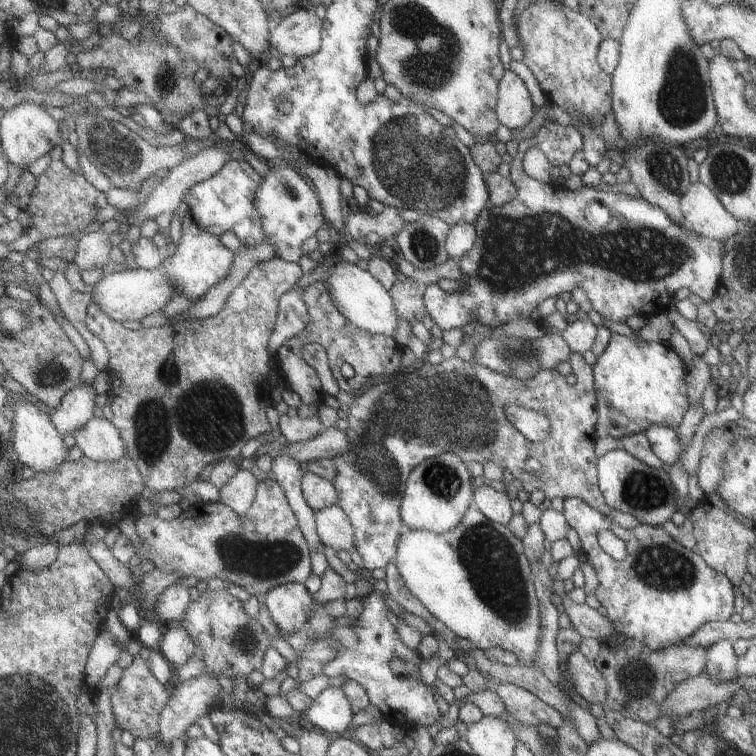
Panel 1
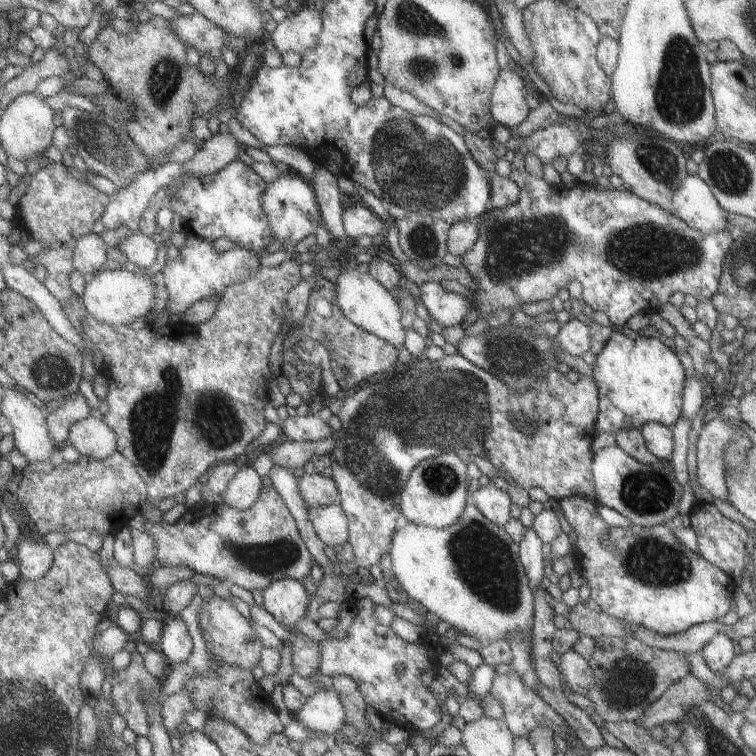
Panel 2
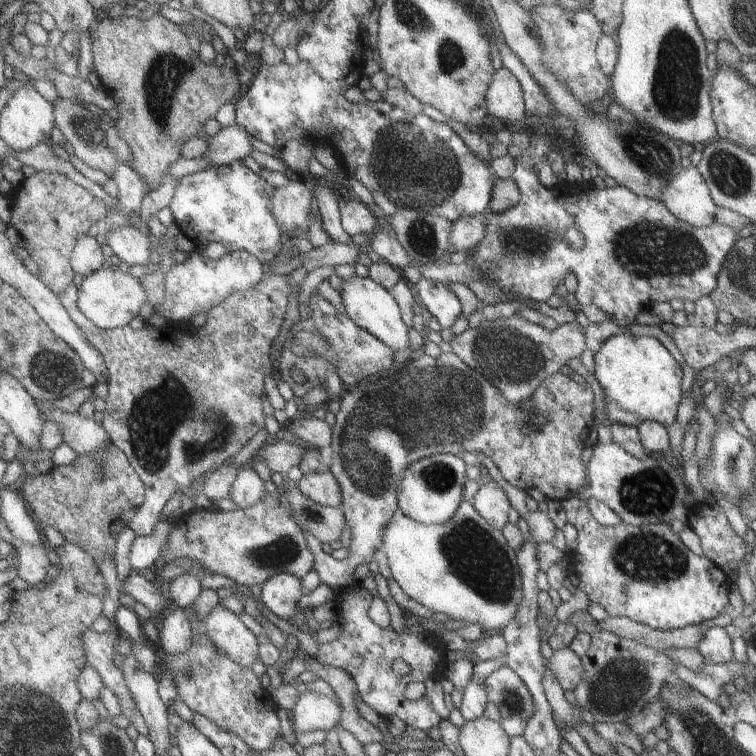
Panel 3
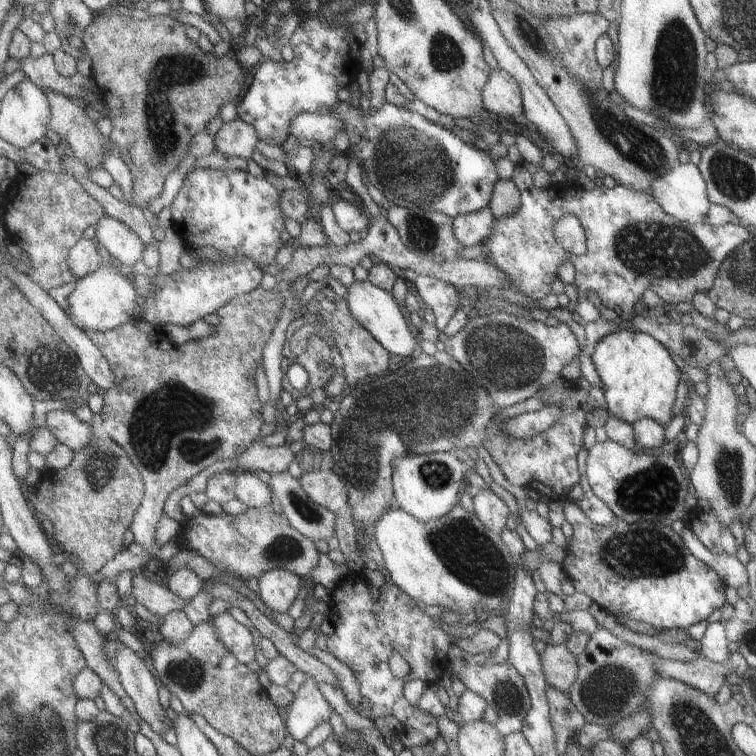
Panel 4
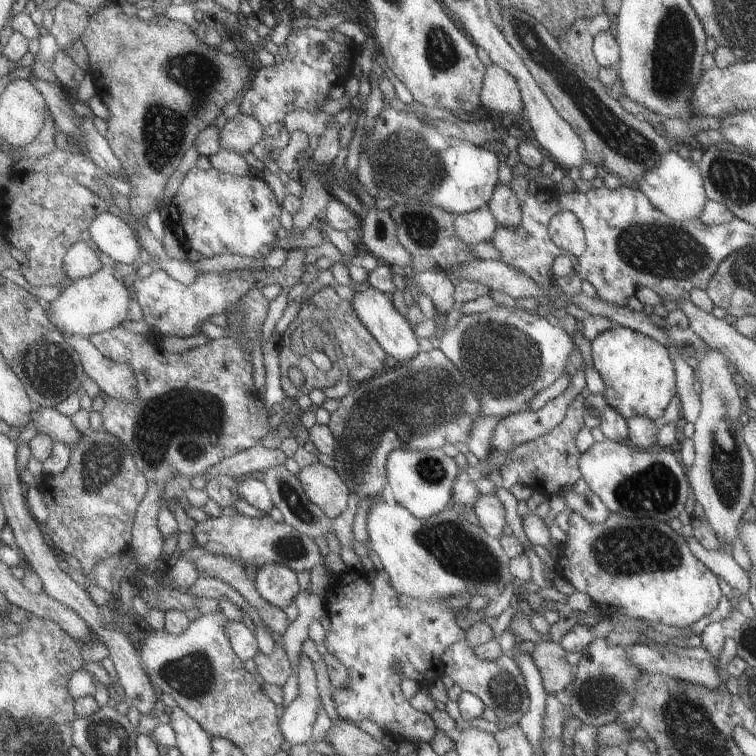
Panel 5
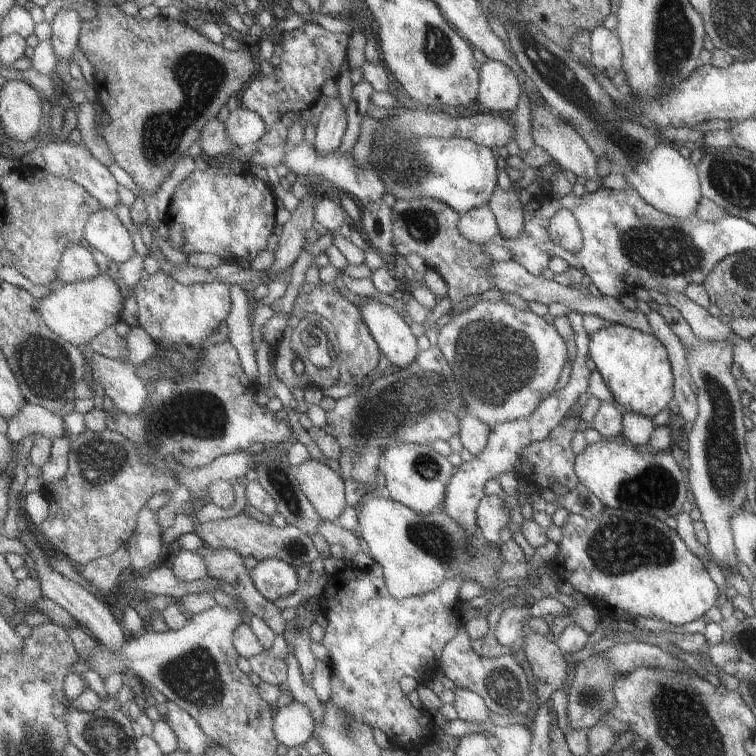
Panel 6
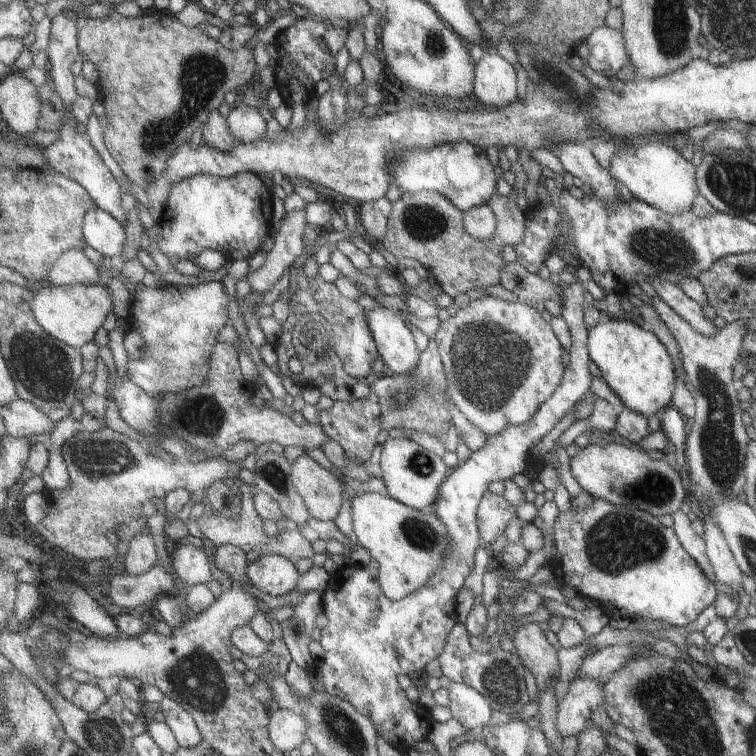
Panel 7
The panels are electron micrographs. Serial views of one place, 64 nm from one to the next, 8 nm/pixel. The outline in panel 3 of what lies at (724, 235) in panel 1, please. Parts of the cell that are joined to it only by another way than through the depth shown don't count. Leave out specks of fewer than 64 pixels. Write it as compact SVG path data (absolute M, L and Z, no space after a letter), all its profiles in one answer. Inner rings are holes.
M689 165L665 182L661 188L661 200L667 210L683 222L699 228L713 224L716 205L697 167Z

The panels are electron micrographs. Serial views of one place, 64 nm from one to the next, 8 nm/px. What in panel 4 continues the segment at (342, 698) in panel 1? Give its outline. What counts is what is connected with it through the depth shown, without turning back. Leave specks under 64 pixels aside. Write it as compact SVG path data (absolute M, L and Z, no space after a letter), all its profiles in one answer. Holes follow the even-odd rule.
M305 676L285 711L285 730L294 741L302 741L315 726L328 722L333 709L319 693L316 682Z

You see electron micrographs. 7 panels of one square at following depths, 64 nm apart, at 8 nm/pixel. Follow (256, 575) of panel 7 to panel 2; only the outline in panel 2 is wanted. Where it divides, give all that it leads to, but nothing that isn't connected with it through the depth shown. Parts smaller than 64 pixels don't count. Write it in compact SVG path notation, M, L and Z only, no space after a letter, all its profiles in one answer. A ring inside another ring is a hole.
M279 578L260 590L263 608L285 629L296 628L297 618L304 618L309 595L301 582L290 578Z

